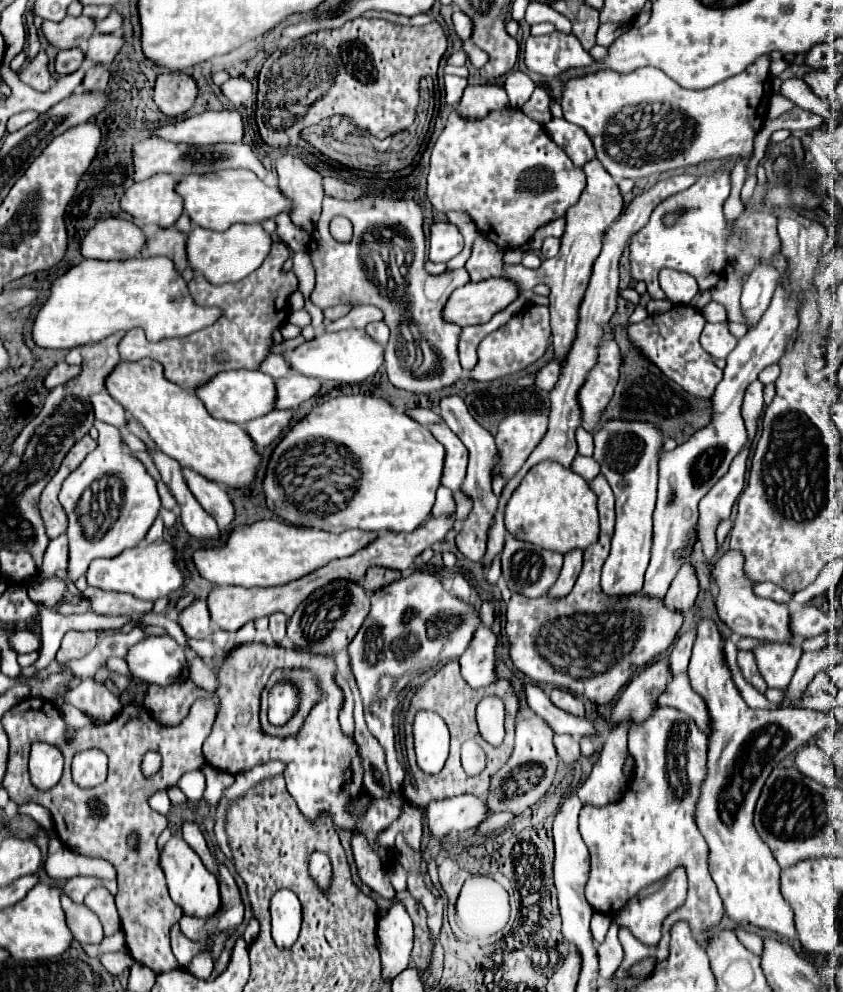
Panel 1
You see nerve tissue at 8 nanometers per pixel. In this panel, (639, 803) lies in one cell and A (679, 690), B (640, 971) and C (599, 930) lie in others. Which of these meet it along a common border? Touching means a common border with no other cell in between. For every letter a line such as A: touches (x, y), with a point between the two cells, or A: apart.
A: touches (686, 715)
B: touches (641, 961)
C: touches (602, 913)

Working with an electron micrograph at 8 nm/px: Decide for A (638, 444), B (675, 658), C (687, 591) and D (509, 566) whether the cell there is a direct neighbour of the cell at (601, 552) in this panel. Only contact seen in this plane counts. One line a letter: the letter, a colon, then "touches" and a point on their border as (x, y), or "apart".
A: touches (610, 545)
B: touches (671, 645)
C: touches (671, 609)
D: touches (528, 597)

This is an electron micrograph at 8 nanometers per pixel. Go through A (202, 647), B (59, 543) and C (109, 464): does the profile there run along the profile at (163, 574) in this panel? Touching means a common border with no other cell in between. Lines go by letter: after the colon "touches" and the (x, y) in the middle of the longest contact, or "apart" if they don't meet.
A: apart
B: apart
C: touches (112, 556)

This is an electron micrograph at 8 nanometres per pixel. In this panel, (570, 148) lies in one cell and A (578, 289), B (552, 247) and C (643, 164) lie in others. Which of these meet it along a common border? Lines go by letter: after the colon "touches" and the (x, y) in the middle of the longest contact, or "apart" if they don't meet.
A: touches (588, 161)
B: apart
C: touches (584, 131)

